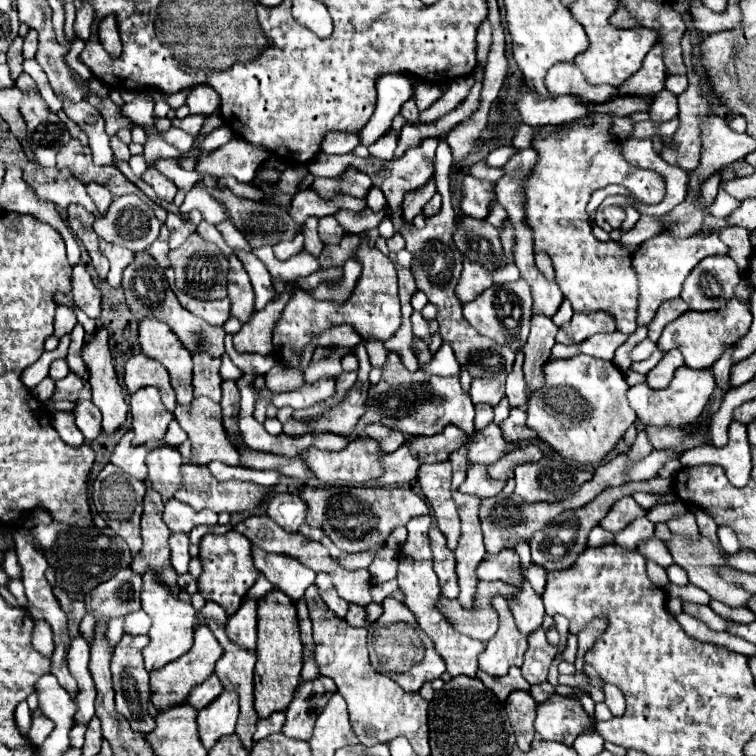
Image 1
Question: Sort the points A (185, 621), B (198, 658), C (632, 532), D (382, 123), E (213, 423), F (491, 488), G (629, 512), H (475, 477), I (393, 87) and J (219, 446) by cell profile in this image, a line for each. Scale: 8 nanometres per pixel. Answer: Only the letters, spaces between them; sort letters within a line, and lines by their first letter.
A
B
C
D I
E J
F H
G

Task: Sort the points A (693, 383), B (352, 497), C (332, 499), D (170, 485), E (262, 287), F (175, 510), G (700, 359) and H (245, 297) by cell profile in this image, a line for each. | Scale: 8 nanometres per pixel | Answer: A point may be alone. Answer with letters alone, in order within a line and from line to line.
A
B C
D
E
F
G
H

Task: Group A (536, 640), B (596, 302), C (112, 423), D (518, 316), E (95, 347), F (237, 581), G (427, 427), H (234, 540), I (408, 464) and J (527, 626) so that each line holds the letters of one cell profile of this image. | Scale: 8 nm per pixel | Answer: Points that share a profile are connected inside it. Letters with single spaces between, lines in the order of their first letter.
A
B
C E
D
F H
G
I
J

